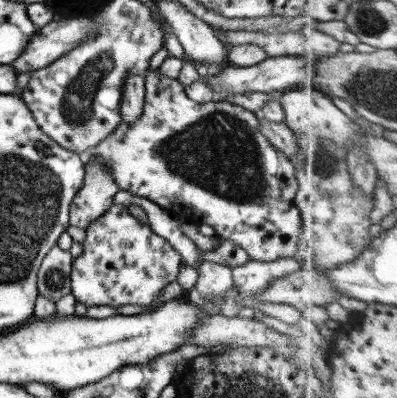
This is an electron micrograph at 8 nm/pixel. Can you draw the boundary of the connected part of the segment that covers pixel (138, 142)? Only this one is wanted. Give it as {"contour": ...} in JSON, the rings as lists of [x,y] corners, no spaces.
{"contour":[[[158,70],[146,71],[144,76],[145,82],[145,101],[143,113],[138,120],[134,123],[120,122],[120,125],[115,129],[112,135],[106,137],[94,149],[89,150],[90,162],[102,164],[104,170],[108,173],[113,173],[111,176],[114,178],[116,185],[121,190],[129,191],[134,195],[149,199],[156,203],[159,207],[167,210],[170,215],[184,217],[186,215],[193,215],[196,217],[197,223],[206,223],[214,228],[217,240],[230,240],[236,245],[243,247],[246,253],[252,260],[261,262],[271,262],[284,258],[301,257],[301,252],[298,250],[298,236],[304,234],[302,219],[300,211],[295,205],[295,195],[298,191],[298,182],[296,179],[295,165],[287,159],[278,149],[275,149],[271,143],[261,133],[261,123],[254,112],[248,111],[233,105],[226,100],[210,101],[204,104],[198,104],[190,100],[183,86],[177,79],[166,77],[166,74],[160,73]]]}

